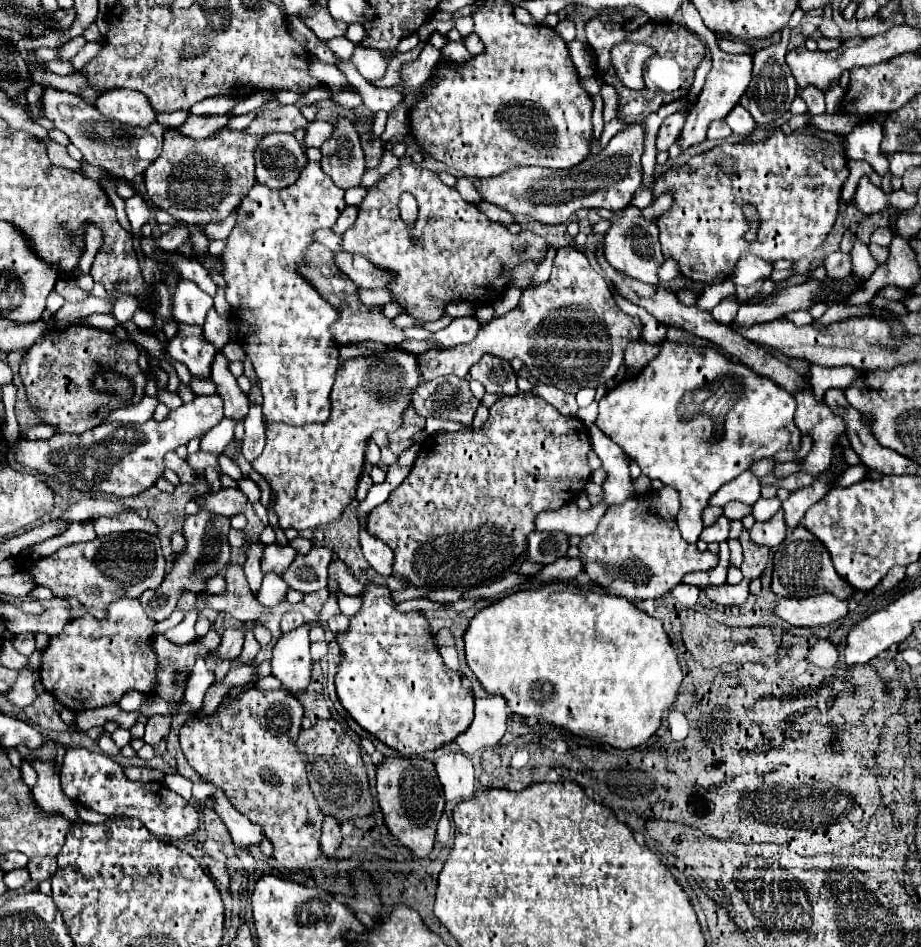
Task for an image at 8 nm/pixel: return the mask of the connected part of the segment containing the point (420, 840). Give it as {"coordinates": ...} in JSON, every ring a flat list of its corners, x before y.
{"coordinates":[[384,759,376,773,378,805,388,831,416,857,428,857,434,847,436,825,444,811,444,793,432,761,426,759]]}

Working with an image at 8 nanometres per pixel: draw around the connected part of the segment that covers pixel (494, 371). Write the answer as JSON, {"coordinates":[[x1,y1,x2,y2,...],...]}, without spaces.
{"coordinates":[[484,355,470,369,470,377,480,381,486,393,492,393,492,395,516,395,518,393,516,373,510,361,504,361,492,355]]}

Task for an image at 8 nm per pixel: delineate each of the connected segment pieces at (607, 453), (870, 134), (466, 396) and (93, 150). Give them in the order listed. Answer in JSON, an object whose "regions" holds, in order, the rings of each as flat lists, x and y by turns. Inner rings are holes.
{"regions":[[[594,423,588,425,588,435,592,449,596,451,596,455,602,461,602,467,608,473,608,481,602,485,606,501,610,505,626,501,634,495,632,479,628,473,628,457,624,457,624,451,618,445,614,445]],[[864,121,850,135,844,139,844,149,848,159,864,159,872,165,872,169,878,175,884,175,888,171,888,161,884,161,880,153,880,141,882,141,882,127,876,121]],[[448,375,418,385,412,393,412,407,418,415,440,417,470,425,480,401,472,395,468,381]],[[52,87,44,89,42,105,44,105,46,119,54,121,56,129,60,129,62,133,66,133,70,137,70,143,74,143,82,151,84,161,98,165,98,167,104,167,116,177,124,177,124,179,132,181,134,177,142,175,144,169,160,155,162,133,166,129,156,125,156,123,146,127,146,129,120,125,118,121,102,117,96,107,88,105,78,95,72,95,68,91,56,91],[142,137,144,137,144,159,140,159,140,153,138,153,138,143],[116,141,118,141,118,145,116,145]]]}

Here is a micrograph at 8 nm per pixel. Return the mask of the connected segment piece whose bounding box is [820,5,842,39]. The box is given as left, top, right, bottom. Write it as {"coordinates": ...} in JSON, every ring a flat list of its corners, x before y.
{"coordinates":[[827,5,824,10,824,21,820,23,820,33,822,33,822,37,838,37,838,39,842,39,842,33,840,33,840,29,838,29,838,25,832,21,832,6]]}

